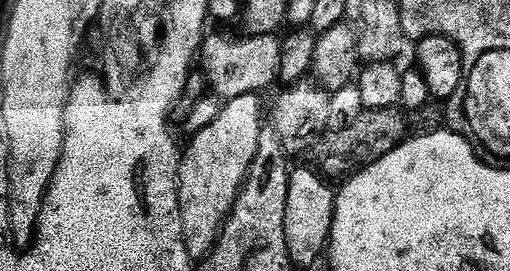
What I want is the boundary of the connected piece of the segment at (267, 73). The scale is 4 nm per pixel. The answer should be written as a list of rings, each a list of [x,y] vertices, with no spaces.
[[[277,34],[250,37],[239,41],[232,37],[228,45],[216,45],[216,41],[204,38],[198,51],[198,67],[206,75],[211,94],[227,103],[242,95],[260,93],[277,80],[281,67],[282,41]]]

